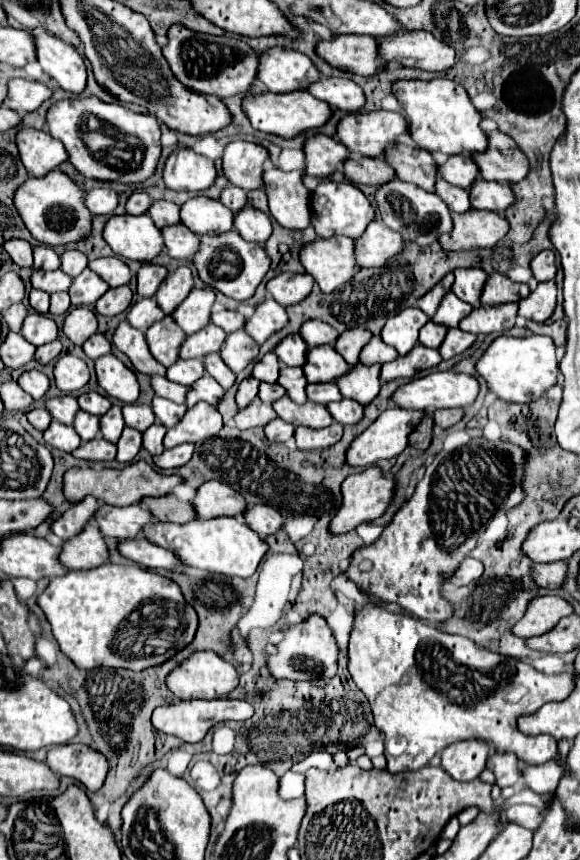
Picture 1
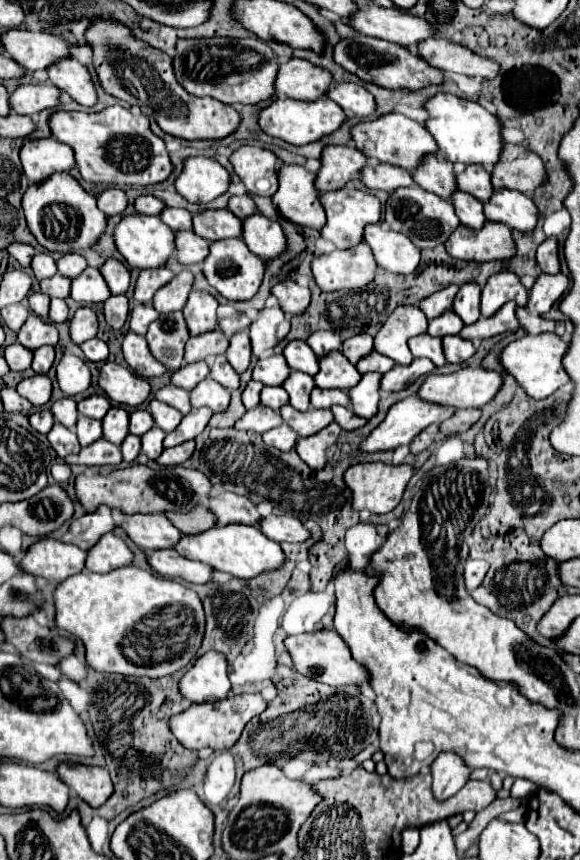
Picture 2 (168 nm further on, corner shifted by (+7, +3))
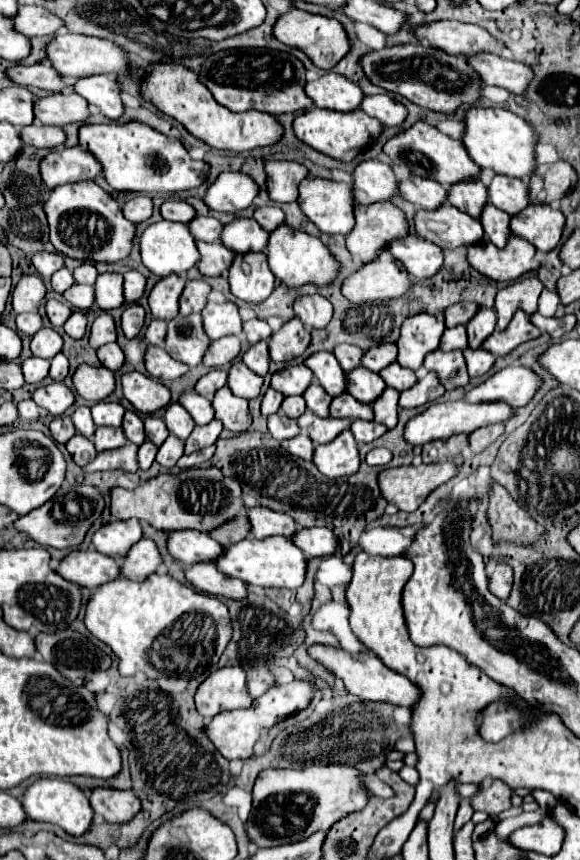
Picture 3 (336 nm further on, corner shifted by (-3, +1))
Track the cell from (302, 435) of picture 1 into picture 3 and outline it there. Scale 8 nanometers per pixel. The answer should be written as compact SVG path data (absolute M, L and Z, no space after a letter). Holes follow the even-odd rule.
M346 429L340 433L340 437L336 437L336 441L330 441L328 445L316 445L314 463L320 473L330 479L354 475L360 467L360 457L352 433Z

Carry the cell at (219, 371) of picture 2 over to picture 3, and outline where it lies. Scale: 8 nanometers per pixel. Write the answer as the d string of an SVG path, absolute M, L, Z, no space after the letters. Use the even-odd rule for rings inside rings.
M242 361L232 363L232 367L228 371L228 387L232 389L232 393L236 397L244 397L244 399L258 397L262 383L264 383L262 377L256 375L254 371L250 371Z

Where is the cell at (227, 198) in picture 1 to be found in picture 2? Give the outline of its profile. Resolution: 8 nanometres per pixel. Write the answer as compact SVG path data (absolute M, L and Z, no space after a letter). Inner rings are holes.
M242 195L242 197L232 197L228 203L228 209L238 217L238 219L246 219L250 215L256 213L256 203L250 195Z

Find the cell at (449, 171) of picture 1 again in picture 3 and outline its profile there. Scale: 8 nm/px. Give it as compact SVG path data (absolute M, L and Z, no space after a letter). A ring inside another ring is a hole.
M494 175L492 183L488 185L488 199L508 215L516 215L530 203L528 185L516 177Z

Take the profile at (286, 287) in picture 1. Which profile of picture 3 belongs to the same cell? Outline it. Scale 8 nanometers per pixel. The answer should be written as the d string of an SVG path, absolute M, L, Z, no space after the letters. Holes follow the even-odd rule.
M304 295L294 301L294 313L308 329L320 329L332 319L332 305L322 295Z

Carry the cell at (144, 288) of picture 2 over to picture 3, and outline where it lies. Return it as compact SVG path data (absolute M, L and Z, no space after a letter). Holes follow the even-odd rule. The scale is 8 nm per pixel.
M168 275L160 279L150 295L148 295L148 305L150 311L156 319L172 319L178 313L178 297L186 285L186 277L182 275Z

